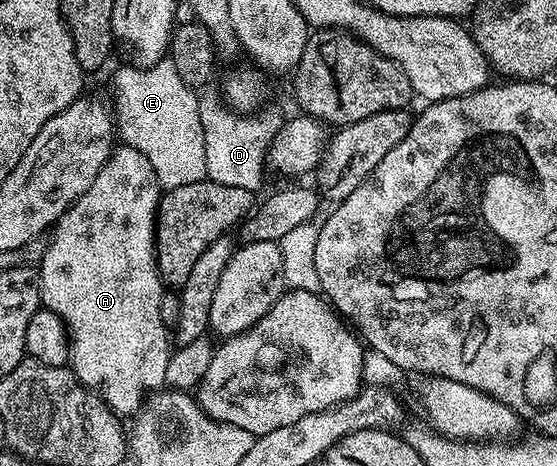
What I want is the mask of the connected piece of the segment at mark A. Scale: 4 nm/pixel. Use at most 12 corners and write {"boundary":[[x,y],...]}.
{"boundary":[[116,146],[55,222],[40,304],[120,417],[166,384],[161,186]]}

